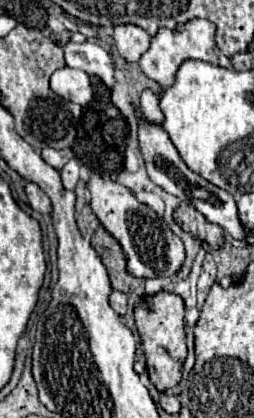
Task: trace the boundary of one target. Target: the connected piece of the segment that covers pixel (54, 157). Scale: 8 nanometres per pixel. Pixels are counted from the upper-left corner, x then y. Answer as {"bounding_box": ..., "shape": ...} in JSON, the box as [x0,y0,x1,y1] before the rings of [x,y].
{"bounding_box":[40,147,74,169],"shape":[[[50,147],[42,149],[40,155],[42,155],[42,159],[44,159],[48,165],[52,165],[54,169],[62,169],[62,167],[74,157],[72,149],[60,149],[60,151],[58,151],[58,149],[50,149]]]}

